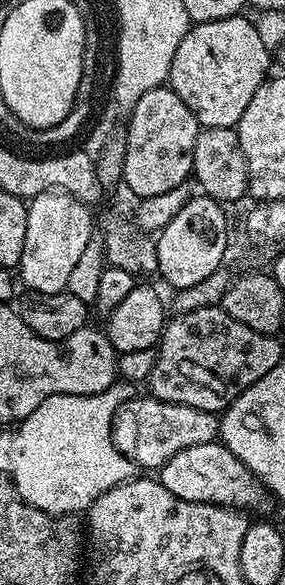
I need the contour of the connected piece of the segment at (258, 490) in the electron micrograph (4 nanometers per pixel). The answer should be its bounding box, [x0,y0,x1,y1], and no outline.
[160,441,268,511]

